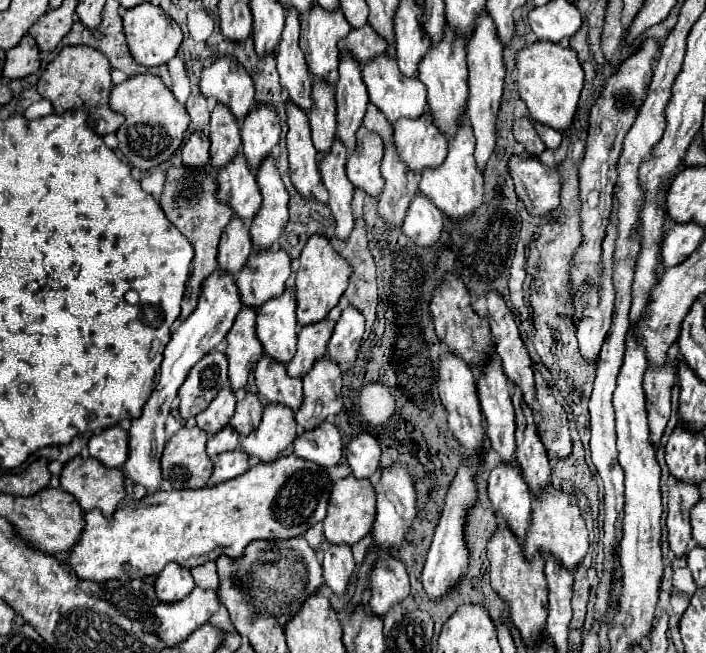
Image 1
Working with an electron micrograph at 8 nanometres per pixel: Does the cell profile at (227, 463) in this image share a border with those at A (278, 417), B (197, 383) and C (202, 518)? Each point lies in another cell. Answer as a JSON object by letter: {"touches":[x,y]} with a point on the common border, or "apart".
{"A":{"touches":[246,454]},"B":"apart","C":{"touches":[231,479]}}

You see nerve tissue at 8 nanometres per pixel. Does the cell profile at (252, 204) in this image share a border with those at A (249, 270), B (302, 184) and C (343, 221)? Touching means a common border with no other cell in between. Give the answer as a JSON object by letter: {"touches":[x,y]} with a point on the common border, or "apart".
{"A":"apart","B":"apart","C":"apart"}

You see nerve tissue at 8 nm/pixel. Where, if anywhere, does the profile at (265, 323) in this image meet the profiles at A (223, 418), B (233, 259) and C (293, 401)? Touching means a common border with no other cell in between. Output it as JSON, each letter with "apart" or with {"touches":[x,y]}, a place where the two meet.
{"A":"apart","B":"apart","C":{"touches":[274,359]}}

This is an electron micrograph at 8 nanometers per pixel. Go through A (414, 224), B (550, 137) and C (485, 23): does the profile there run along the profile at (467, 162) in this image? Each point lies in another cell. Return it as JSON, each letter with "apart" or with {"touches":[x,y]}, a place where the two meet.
{"A":{"touches":[432,202]},"B":"apart","C":{"touches":[474,141]}}

